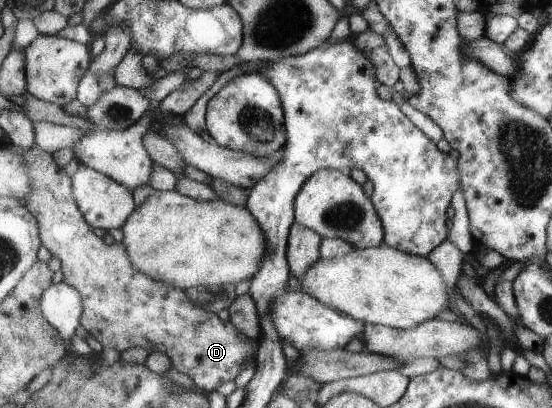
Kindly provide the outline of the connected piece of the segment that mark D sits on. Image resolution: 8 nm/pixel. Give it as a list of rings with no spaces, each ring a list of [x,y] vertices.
[[[37,144],[21,150],[25,151],[23,157],[31,171],[31,181],[34,182],[31,191],[33,195],[24,199],[23,204],[38,218],[43,246],[51,255],[63,261],[65,282],[79,289],[84,308],[80,324],[103,347],[112,347],[120,353],[135,347],[167,353],[172,358],[173,368],[189,376],[196,387],[209,392],[216,391],[223,383],[234,380],[249,361],[256,363],[257,344],[240,332],[231,320],[223,321],[217,313],[195,304],[187,297],[186,291],[178,286],[157,281],[147,273],[142,273],[131,261],[127,245],[123,245],[122,242],[107,245],[101,237],[95,235],[94,228],[87,222],[79,207],[72,178],[58,165],[51,153],[41,149]]]

